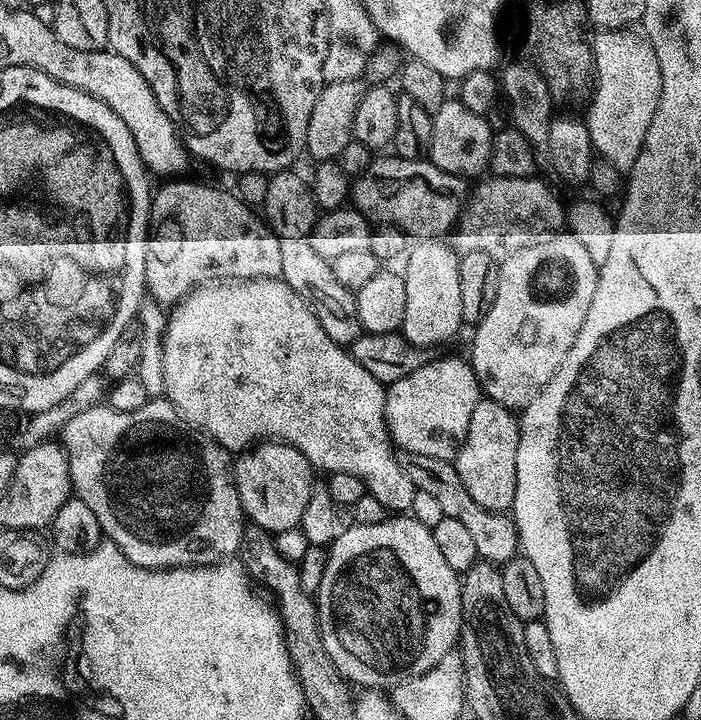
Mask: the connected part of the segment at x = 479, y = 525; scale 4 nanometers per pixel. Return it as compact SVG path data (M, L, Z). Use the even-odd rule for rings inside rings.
M403 450L397 451L395 456L398 466L406 470L406 478L414 482L417 492L431 494L441 504L445 516L458 518L458 522L466 525L466 530L470 530L472 534L474 547L478 549L481 561L503 566L507 560L512 560L518 555L520 535L516 533L516 521L508 512L491 512L478 506L478 502L470 498L470 490L462 486L462 478L458 478L458 470L453 461L430 458L430 454L414 454Z

